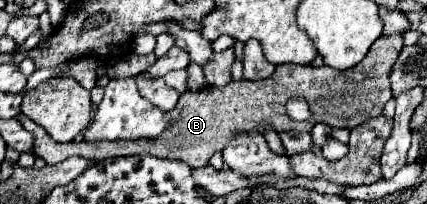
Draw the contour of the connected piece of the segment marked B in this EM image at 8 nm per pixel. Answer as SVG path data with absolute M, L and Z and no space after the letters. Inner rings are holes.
M403 34L399 36L381 36L367 56L349 70L335 70L329 66L303 66L303 64L283 64L277 68L277 72L265 80L249 82L231 82L225 88L213 88L207 86L199 92L185 92L181 94L181 102L175 110L167 114L167 120L171 120L171 128L163 132L163 136L157 136L155 140L99 140L99 142L67 142L59 144L55 142L39 124L27 120L27 116L19 114L19 122L25 130L35 134L35 150L33 154L43 158L47 164L63 162L71 156L81 156L91 162L99 162L105 158L117 158L117 156L137 156L137 154L151 154L155 158L171 158L171 160L183 160L191 168L207 166L211 154L223 150L231 138L237 132L259 132L263 134L265 128L275 128L277 132L289 130L289 132L311 132L311 128L317 122L323 122L331 128L355 128L363 124L369 118L381 116L383 106L393 98L389 74L391 64L395 64L399 52L403 48ZM305 96L311 108L311 118L305 122L294 122L287 114L285 105L290 97Z

